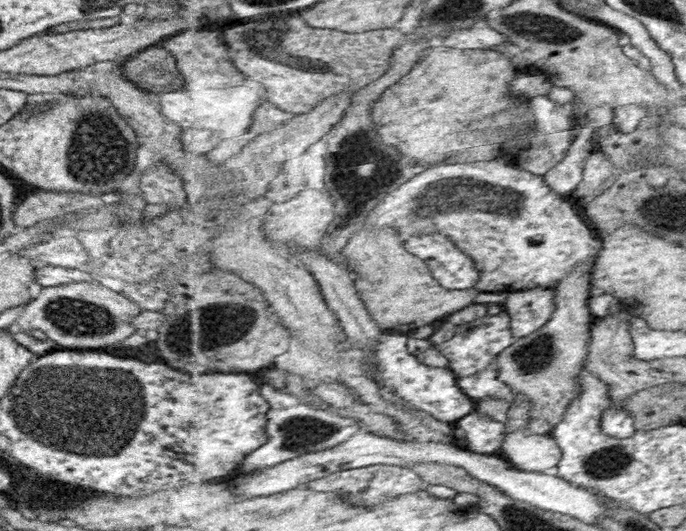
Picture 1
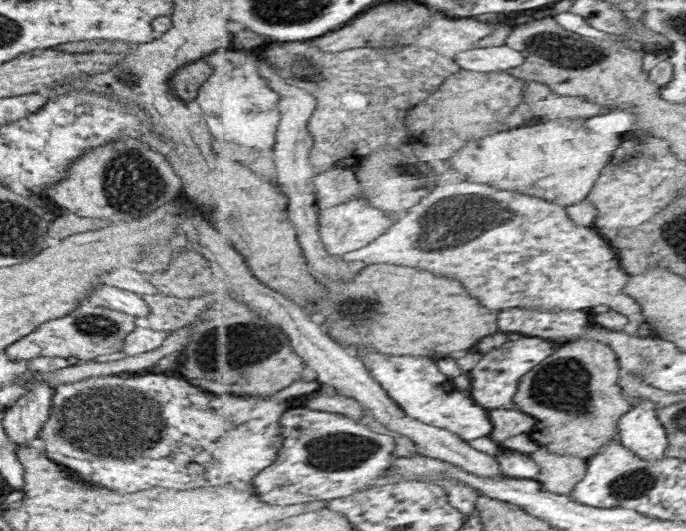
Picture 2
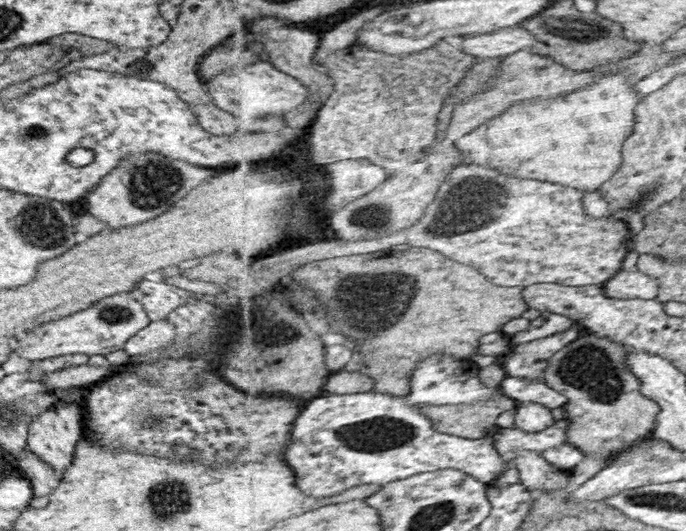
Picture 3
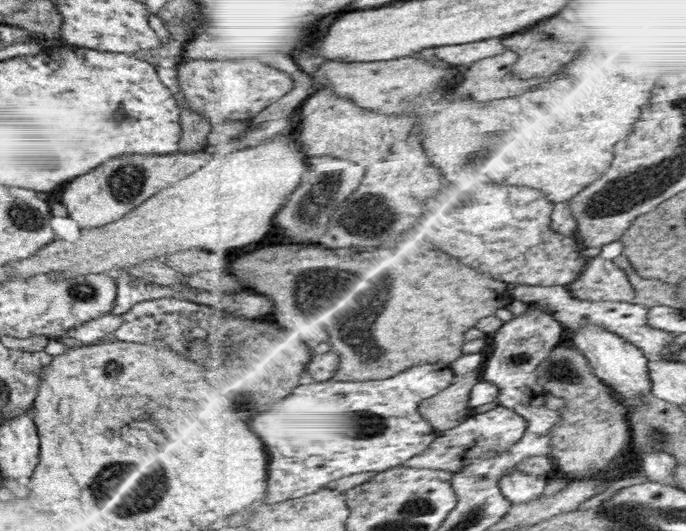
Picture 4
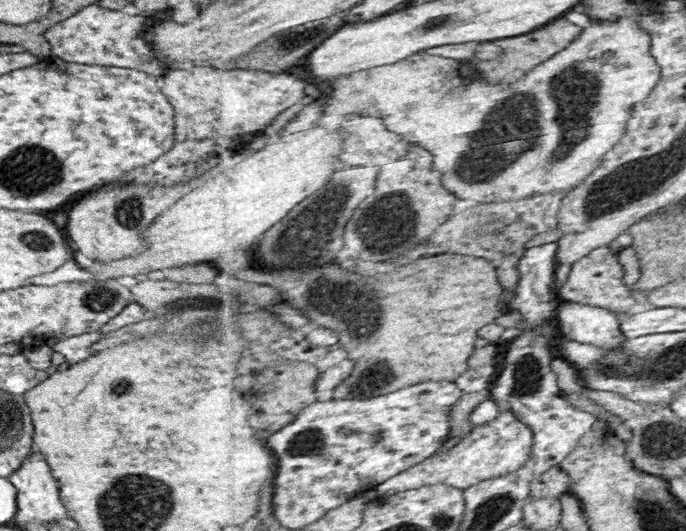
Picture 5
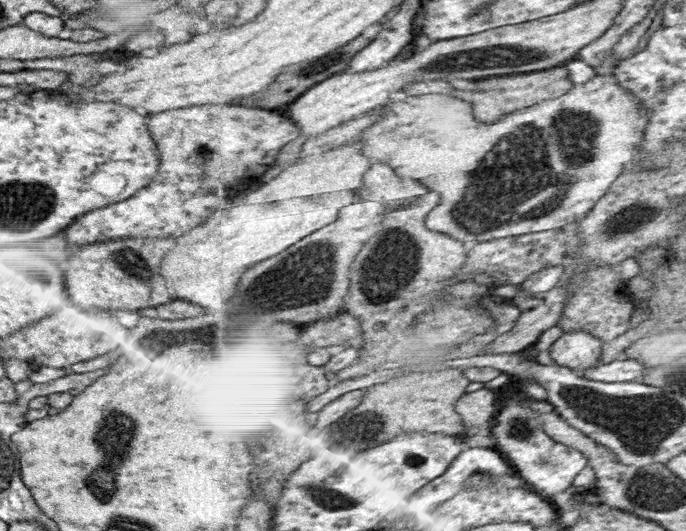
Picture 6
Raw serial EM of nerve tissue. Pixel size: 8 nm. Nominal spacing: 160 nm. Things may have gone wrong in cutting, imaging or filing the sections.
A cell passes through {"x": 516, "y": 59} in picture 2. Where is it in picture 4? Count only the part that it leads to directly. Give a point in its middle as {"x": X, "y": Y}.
{"x": 465, "y": 56}

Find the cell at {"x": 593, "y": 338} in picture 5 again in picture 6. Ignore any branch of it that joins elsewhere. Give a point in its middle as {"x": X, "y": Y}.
{"x": 580, "y": 351}

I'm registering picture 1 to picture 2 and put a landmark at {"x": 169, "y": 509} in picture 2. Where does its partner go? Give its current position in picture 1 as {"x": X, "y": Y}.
{"x": 145, "y": 494}

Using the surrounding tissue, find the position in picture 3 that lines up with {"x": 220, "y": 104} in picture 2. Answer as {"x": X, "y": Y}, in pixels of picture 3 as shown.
{"x": 238, "y": 91}

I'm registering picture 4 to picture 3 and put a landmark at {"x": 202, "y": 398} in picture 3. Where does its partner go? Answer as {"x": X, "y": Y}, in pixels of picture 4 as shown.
{"x": 169, "y": 386}

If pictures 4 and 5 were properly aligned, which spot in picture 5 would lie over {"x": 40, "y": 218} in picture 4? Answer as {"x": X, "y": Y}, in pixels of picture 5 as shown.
{"x": 47, "y": 234}

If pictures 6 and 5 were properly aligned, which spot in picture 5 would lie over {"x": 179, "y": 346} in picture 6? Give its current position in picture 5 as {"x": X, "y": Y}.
{"x": 186, "y": 311}

